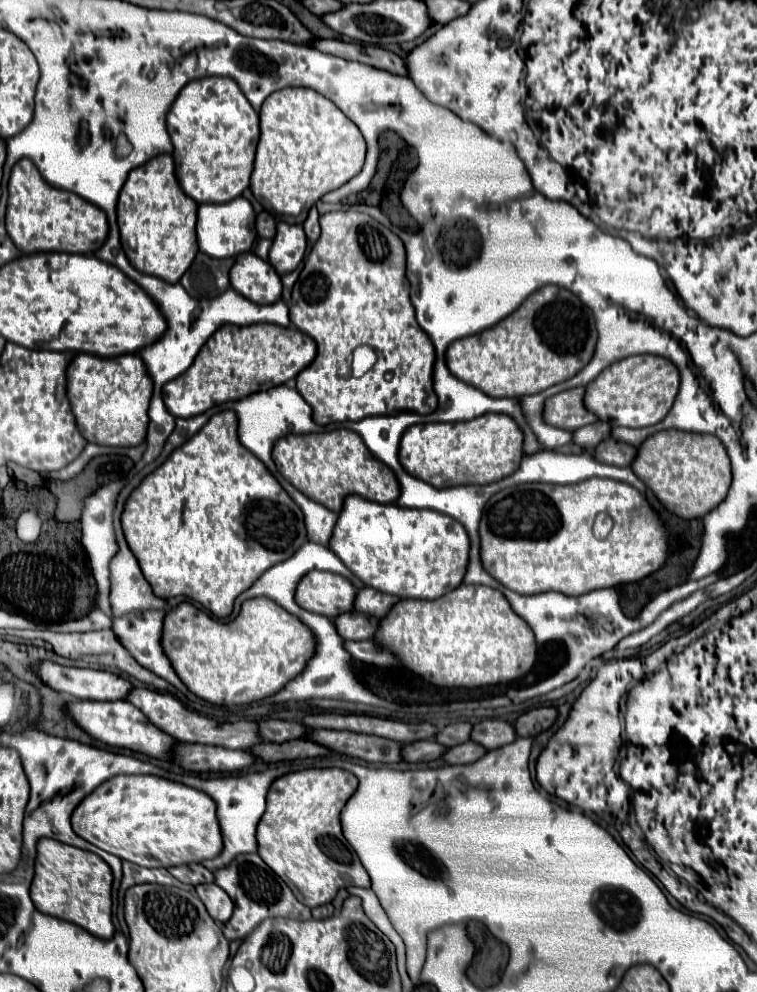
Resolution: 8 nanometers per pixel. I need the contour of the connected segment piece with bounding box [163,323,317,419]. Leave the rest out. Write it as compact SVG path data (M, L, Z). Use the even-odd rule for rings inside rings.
M231 323L221 325L201 347L195 363L179 377L171 379L163 387L163 401L173 417L193 417L213 405L225 401L237 401L255 391L265 391L275 385L283 385L295 379L315 357L315 341L295 327L255 323L247 327L235 327Z

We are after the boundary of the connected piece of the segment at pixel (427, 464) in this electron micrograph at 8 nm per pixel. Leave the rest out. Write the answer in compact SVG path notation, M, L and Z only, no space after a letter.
M487 413L459 423L419 423L409 427L401 437L399 463L409 475L437 489L455 485L487 485L511 475L511 471L519 467L523 455L521 445L523 433L511 417L501 413Z

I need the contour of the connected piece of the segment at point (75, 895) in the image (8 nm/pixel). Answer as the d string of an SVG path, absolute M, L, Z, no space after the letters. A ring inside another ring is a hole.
M39 839L31 899L41 913L63 917L99 939L111 939L115 931L111 923L111 881L111 869L99 855L61 841Z

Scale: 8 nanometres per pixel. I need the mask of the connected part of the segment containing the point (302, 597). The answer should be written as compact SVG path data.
M309 571L301 577L295 589L295 601L299 607L325 617L341 615L353 609L355 587L341 575Z

